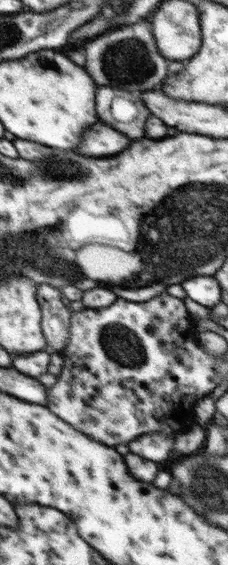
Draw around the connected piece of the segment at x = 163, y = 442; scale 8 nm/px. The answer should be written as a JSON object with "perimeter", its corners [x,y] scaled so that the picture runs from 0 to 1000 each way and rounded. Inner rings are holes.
{"perimeter":[[[636,766],[592,779],[566,781],[548,791],[570,800],[645,812],[649,816],[711,821],[719,812],[737,812],[746,798],[763,793],[763,770],[719,770],[715,766]]]}

